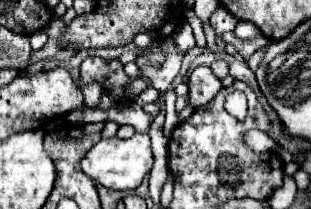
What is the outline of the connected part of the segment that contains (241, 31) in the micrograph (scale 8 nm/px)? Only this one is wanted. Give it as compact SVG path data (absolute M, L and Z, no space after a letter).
M239 21L233 33L235 33L235 37L239 37L239 39L253 39L253 37L257 37L261 31L259 31L259 29L257 29L253 23Z

